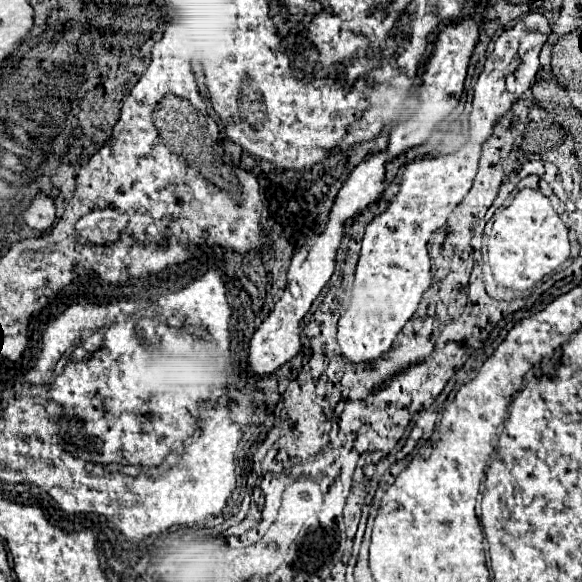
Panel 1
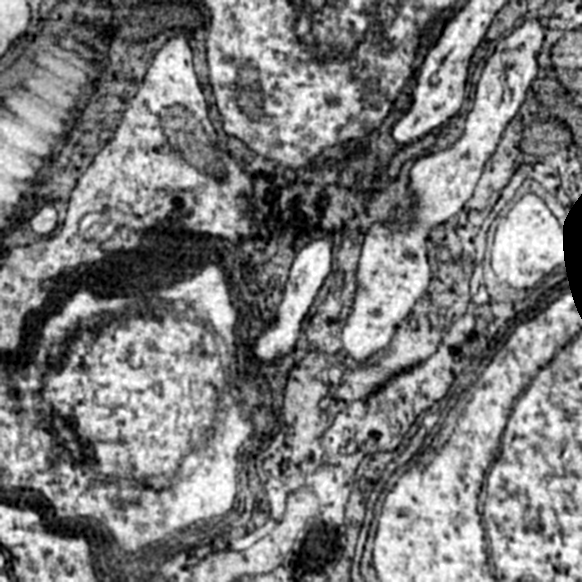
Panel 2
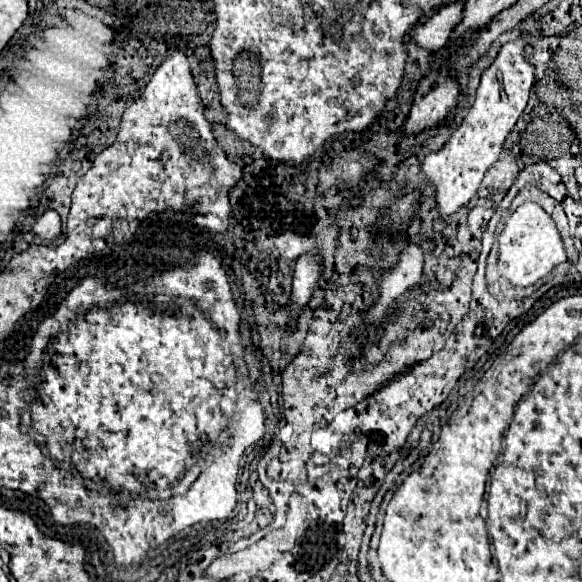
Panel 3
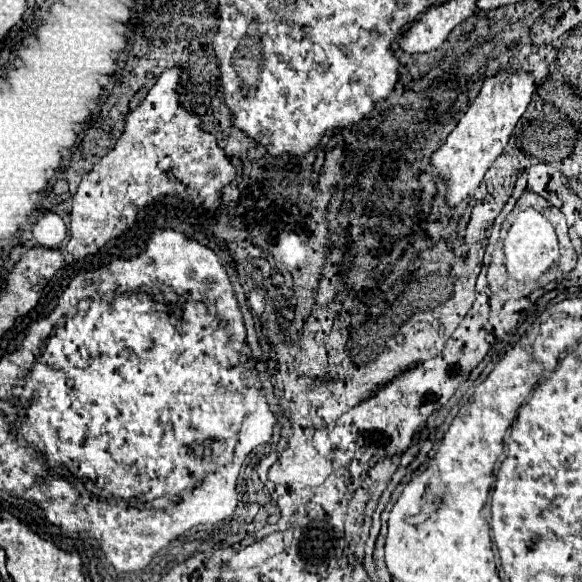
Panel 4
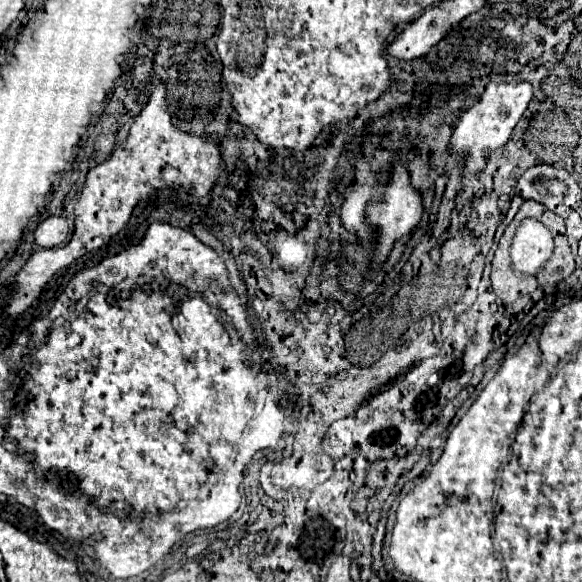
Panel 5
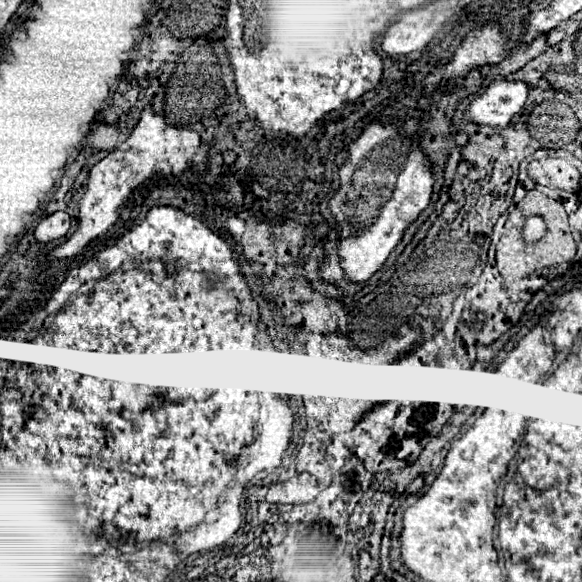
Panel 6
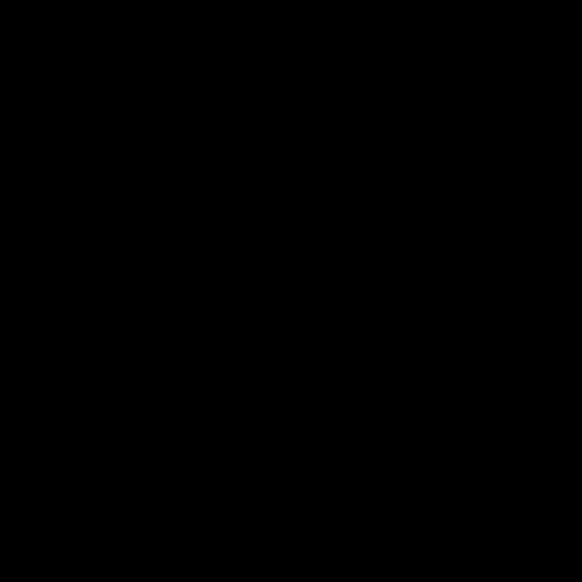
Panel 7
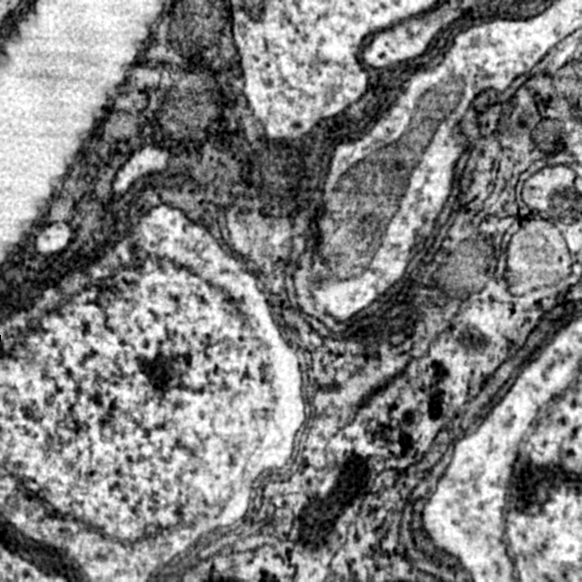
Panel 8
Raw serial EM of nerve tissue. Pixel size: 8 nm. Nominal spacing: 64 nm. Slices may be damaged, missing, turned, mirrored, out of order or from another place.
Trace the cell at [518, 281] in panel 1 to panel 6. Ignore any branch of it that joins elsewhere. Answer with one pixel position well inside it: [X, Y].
[533, 230]

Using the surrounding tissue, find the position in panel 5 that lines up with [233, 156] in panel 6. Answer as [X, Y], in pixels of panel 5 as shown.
[231, 168]

